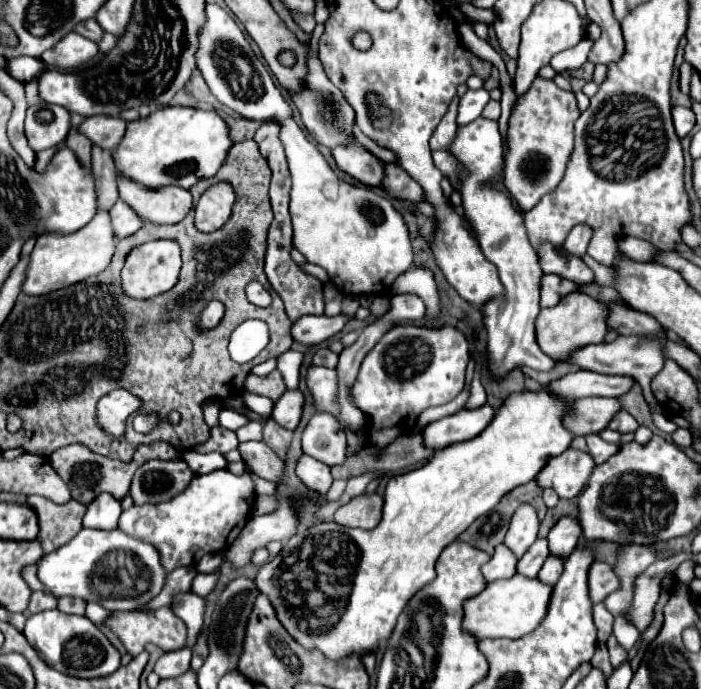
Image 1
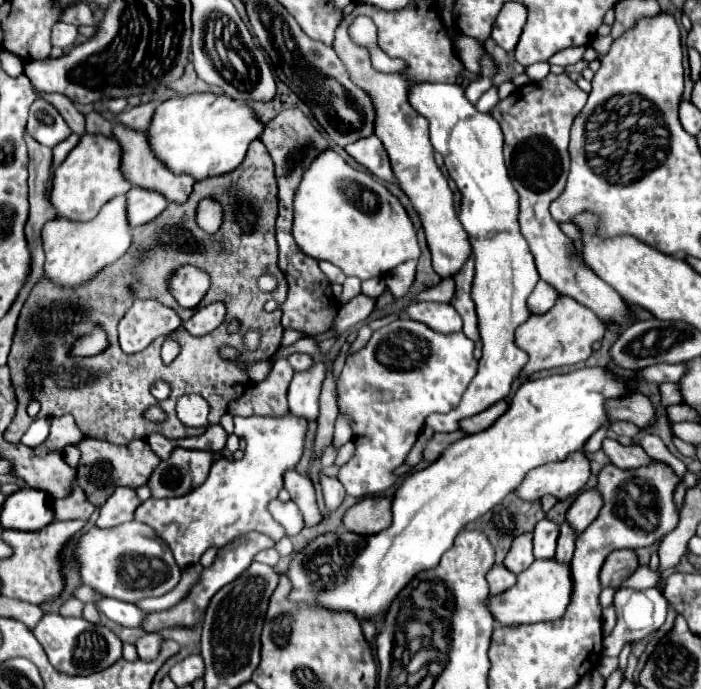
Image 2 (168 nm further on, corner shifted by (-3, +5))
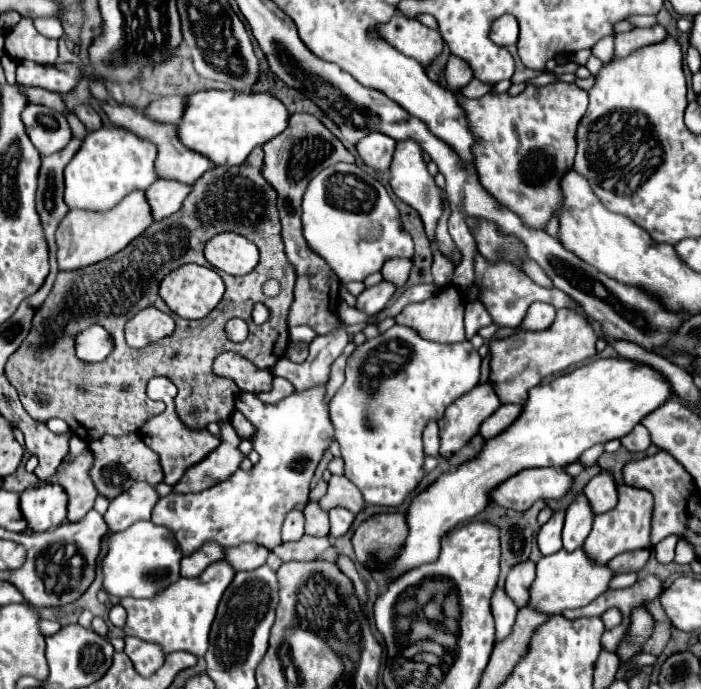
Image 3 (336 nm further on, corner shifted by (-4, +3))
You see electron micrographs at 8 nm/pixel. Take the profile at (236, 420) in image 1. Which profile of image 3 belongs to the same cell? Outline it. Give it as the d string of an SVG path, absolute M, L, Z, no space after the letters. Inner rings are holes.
M317 385L301 393L295 391L273 405L263 403L255 393L241 393L235 409L257 425L253 447L261 461L251 471L239 469L227 481L221 481L211 489L161 497L153 509L151 521L169 527L175 533L183 555L191 555L205 541L217 541L223 547L251 541L273 551L273 547L281 543L281 525L285 515L299 503L307 503L313 473L335 439L325 393L327 385Z

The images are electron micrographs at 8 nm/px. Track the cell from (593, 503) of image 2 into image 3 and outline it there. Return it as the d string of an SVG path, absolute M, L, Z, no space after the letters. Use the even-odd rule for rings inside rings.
M601 471L599 475L595 475L587 483L583 493L591 501L591 507L593 507L595 515L607 513L617 505L617 497L615 497L617 495L617 485L615 485L615 479L609 471Z

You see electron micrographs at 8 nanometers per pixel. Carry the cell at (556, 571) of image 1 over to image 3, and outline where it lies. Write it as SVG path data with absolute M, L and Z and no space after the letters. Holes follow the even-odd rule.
M579 493L575 501L567 507L565 527L563 527L563 549L573 551L581 547L587 535L591 533L593 519L595 519L595 513L589 505L589 499L583 493Z

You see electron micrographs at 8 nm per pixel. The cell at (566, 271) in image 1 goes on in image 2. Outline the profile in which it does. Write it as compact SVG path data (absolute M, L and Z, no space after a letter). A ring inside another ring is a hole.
M548 73L540 83L528 83L508 95L502 103L492 109L492 117L500 123L504 133L504 159L514 189L520 195L520 229L526 237L534 255L540 277L552 283L560 295L570 295L584 307L592 309L600 321L610 321L620 327L632 325L636 313L618 295L616 289L608 287L576 253L572 239L568 239L558 223L550 217L548 205L568 179L570 157L568 139L574 117L586 103L586 93L568 77Z

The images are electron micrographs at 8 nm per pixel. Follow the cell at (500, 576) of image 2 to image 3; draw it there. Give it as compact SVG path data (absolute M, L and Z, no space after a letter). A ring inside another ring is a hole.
M495 589L495 595L491 599L491 611L495 617L495 641L501 641L505 637L509 637L515 615L517 615L517 607L515 603L507 597L505 589Z

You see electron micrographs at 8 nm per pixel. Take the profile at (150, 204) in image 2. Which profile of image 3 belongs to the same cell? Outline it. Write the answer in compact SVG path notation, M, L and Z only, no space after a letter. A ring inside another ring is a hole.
M169 179L155 181L145 191L147 201L153 209L155 221L161 221L161 219L177 213L177 209L181 209L181 203L185 201L189 191L191 191L191 185L185 185L185 183L177 183L177 181L169 181Z

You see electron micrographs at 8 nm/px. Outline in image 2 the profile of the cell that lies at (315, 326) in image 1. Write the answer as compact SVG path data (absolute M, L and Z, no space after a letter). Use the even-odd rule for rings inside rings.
M358 295L340 307L340 311L332 323L332 329L346 333L352 327L360 325L362 321L366 321L372 311L374 311L374 299L370 299L366 295Z

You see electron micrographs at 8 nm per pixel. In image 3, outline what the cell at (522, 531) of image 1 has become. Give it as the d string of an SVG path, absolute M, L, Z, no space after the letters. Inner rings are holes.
M531 561L519 563L509 571L505 591L515 601L517 609L525 607L525 601L529 601L529 585L533 583L533 577L535 577L535 563Z

